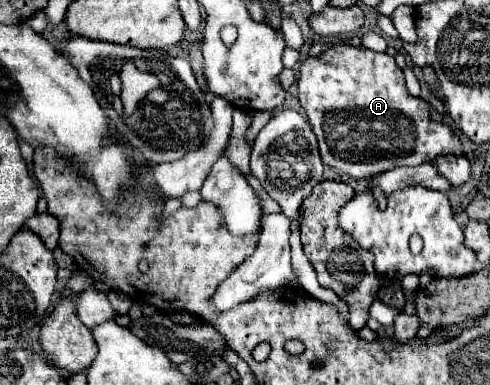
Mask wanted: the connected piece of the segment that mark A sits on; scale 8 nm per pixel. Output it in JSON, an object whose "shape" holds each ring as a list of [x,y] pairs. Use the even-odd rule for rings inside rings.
{"shape":[[[334,45],[320,57],[308,57],[300,67],[298,99],[306,111],[318,139],[322,163],[338,169],[354,179],[372,179],[400,165],[420,165],[440,155],[464,155],[460,137],[444,123],[430,117],[432,105],[420,97],[412,97],[404,83],[404,73],[388,53],[368,51],[366,47]]]}

